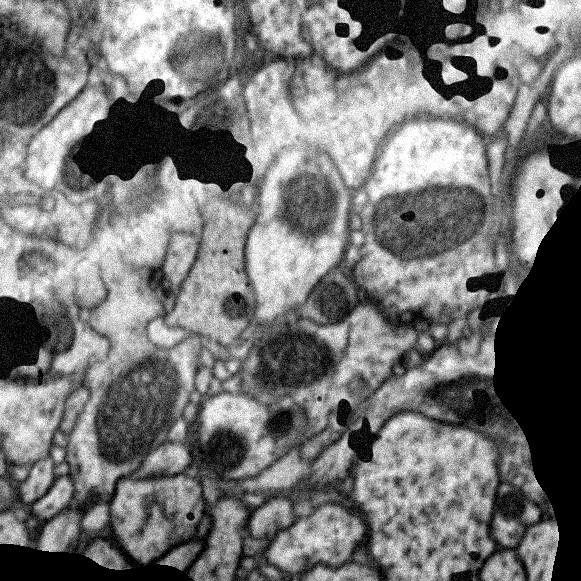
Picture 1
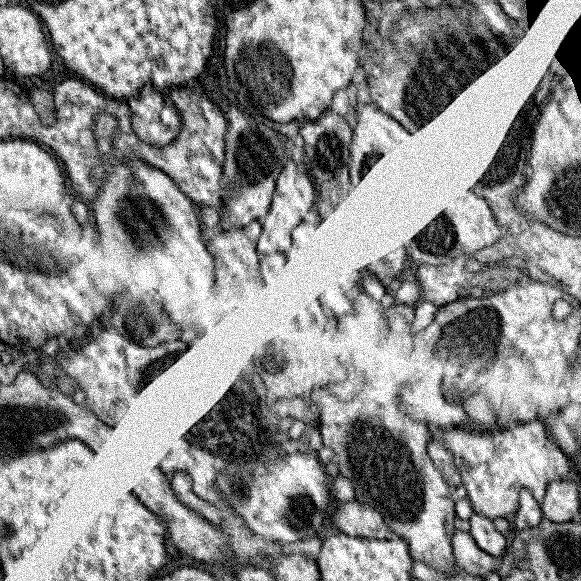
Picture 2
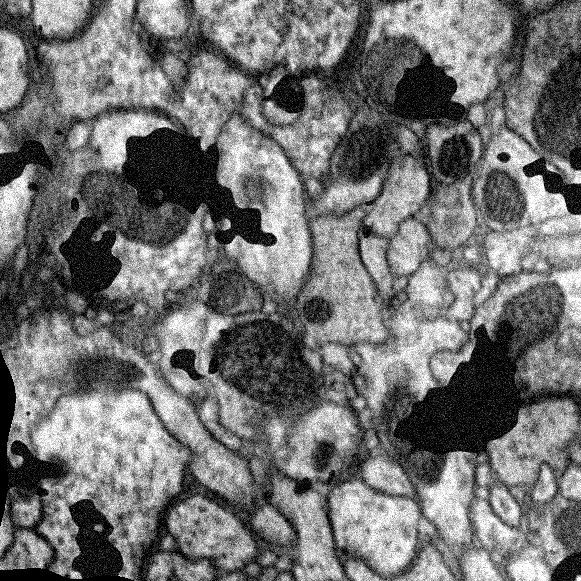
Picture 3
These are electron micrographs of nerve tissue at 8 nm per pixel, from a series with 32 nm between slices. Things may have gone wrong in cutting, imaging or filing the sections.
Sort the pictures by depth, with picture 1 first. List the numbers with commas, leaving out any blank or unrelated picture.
1, 2, 3

